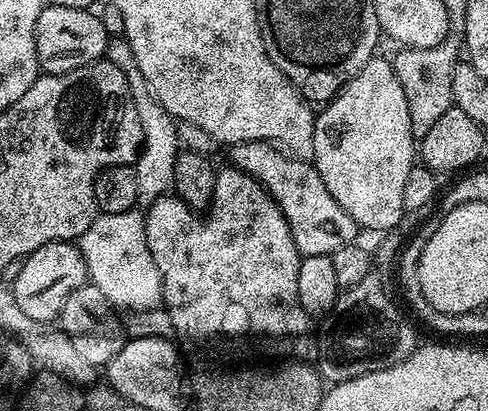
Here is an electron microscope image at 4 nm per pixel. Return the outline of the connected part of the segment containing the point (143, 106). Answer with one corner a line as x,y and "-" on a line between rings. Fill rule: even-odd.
123,37
113,38
110,43
111,54
114,62
122,73
126,73
126,81
130,85
130,97
134,97
134,105
138,109
138,121
142,121
144,130
144,146
140,148
140,158
134,166
138,177
138,193
145,204
149,204
160,198
161,195
173,190
174,165
176,157
182,151
182,146
176,140
177,120
150,93
146,85
146,77
142,77
142,69
138,69
138,57
134,57
134,49
130,49
127,39

